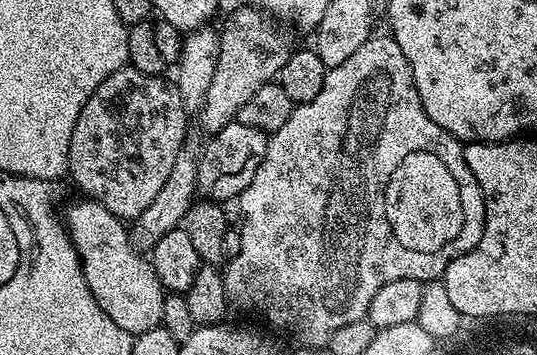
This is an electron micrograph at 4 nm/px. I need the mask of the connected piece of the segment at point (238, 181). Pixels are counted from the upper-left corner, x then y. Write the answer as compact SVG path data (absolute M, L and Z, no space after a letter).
M236 120L227 125L208 139L205 151L200 151L197 159L197 191L198 195L222 204L228 198L236 199L251 184L251 176L263 164L263 156L267 152L268 137L264 130L251 128Z

